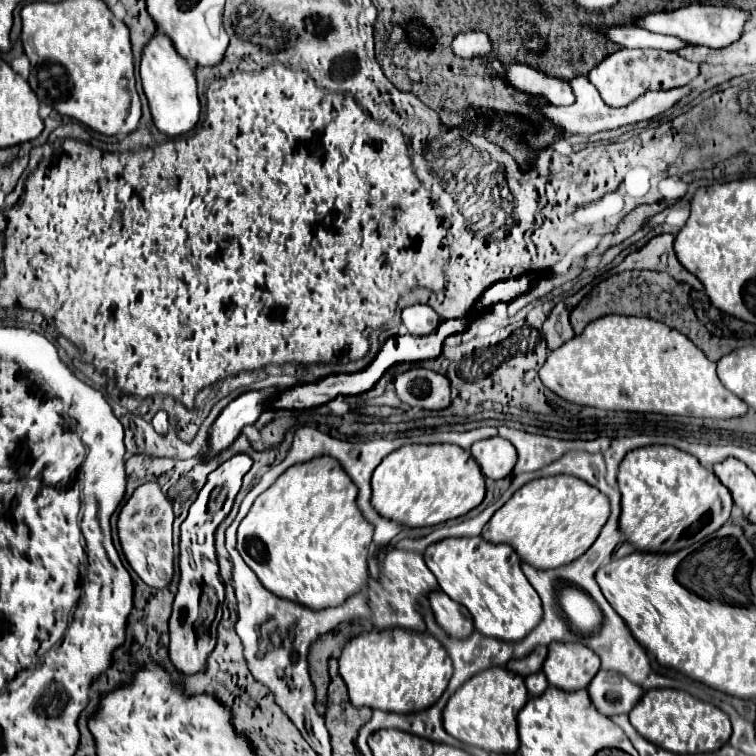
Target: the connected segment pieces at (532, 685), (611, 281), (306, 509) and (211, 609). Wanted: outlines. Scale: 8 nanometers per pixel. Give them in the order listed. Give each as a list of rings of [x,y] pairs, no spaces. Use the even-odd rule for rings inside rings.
[[[543,671],[529,675],[529,677],[525,679],[525,683],[527,683],[527,689],[529,689],[529,695],[531,695],[531,697],[541,695],[541,693],[549,687],[549,681],[547,681],[547,677],[545,677]]]
[[[623,271],[615,277],[609,277],[607,281],[603,281],[599,287],[595,287],[569,315],[571,325],[575,329],[575,333],[579,335],[591,321],[617,313],[617,315],[637,315],[637,317],[651,317],[657,319],[677,331],[681,331],[683,335],[687,335],[705,355],[709,361],[719,361],[723,355],[731,353],[733,349],[737,349],[737,341],[731,339],[731,343],[727,343],[725,339],[719,339],[715,335],[711,335],[695,317],[693,307],[691,307],[691,299],[689,299],[689,285],[685,283],[677,283],[675,279],[671,279],[665,273],[653,273],[653,271]]]
[[[319,457],[315,461],[293,465],[257,497],[251,511],[239,525],[237,549],[263,587],[267,587],[273,595],[309,609],[343,605],[369,579],[367,549],[373,537],[373,525],[365,521],[355,499],[357,487],[333,457]]]
[[[237,453],[229,461],[219,465],[207,477],[205,487],[199,491],[197,501],[191,505],[189,515],[181,525],[181,581],[169,619],[169,659],[175,665],[175,669],[183,675],[205,671],[205,661],[209,653],[215,649],[217,625],[221,621],[221,605],[225,593],[219,581],[219,565],[213,535],[217,525],[229,515],[235,495],[241,489],[241,479],[251,469],[251,465],[253,459],[247,453]]]

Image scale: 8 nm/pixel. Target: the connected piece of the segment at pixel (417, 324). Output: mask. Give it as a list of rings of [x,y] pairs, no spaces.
[[[413,305],[403,309],[403,325],[411,335],[429,335],[439,327],[439,315],[427,305]]]

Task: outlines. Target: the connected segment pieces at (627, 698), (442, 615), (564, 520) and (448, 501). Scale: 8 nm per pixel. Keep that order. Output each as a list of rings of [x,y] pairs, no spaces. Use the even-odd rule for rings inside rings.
[[[599,671],[587,691],[597,711],[607,717],[629,713],[643,695],[639,685],[613,671]]]
[[[435,591],[433,595],[429,595],[429,607],[435,615],[435,621],[441,625],[441,629],[445,629],[449,637],[465,639],[475,631],[469,611],[457,601],[449,599],[449,595],[445,595],[443,591]]]
[[[553,475],[533,479],[513,493],[513,497],[487,521],[481,537],[491,543],[511,545],[521,561],[535,569],[555,569],[579,559],[597,539],[609,517],[609,501],[599,489],[573,475]]]
[[[403,445],[389,453],[371,479],[371,505],[381,515],[405,527],[431,527],[461,517],[475,509],[485,497],[485,477],[469,451],[457,445]]]

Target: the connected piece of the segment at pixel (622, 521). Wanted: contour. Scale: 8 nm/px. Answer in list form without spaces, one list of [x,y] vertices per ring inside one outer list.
[[[651,445],[629,451],[619,465],[617,485],[621,491],[619,529],[625,541],[645,553],[669,555],[697,543],[697,533],[699,537],[715,533],[729,521],[733,507],[727,487],[693,455],[677,447]]]

